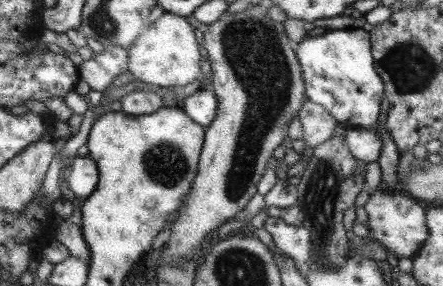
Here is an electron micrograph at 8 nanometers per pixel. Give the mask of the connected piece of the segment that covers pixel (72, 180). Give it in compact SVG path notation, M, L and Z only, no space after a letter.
M87 155L83 157L74 156L70 164L70 171L66 177L68 189L73 191L76 197L87 198L98 182L98 169L96 164Z

